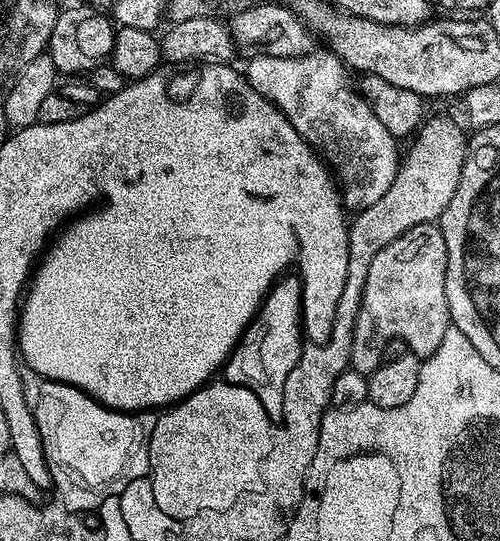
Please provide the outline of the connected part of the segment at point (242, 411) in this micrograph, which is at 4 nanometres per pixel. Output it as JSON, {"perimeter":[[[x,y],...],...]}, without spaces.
{"perimeter":[[[213,380],[208,384],[189,394],[180,402],[168,407],[169,418],[165,418],[165,422],[161,422],[161,426],[157,426],[157,434],[153,434],[153,470],[157,473],[157,501],[161,502],[161,507],[174,515],[190,515],[196,519],[205,511],[218,509],[218,506],[235,504],[240,501],[242,494],[246,488],[254,488],[255,483],[261,476],[261,465],[266,455],[266,447],[273,442],[274,427],[271,425],[269,413],[263,408],[263,404],[259,404],[259,400],[255,396],[255,392],[251,392],[242,386],[236,386],[224,380]]]}

